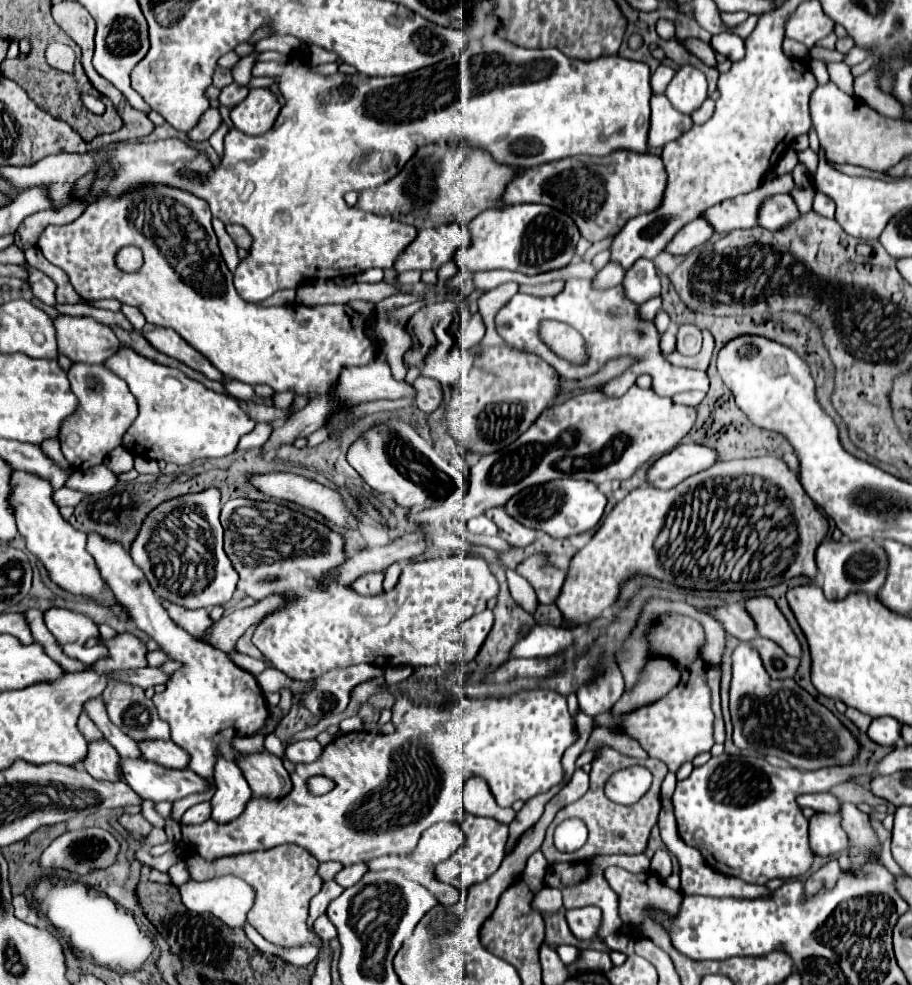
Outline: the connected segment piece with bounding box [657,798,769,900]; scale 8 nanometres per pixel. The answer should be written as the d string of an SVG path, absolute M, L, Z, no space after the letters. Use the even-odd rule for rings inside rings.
M665 798L665 800L661 802L661 812L659 812L659 822L657 822L657 826L659 826L661 840L665 842L667 850L669 850L671 854L675 854L677 860L679 860L679 864L681 864L681 892L683 892L683 894L695 894L695 896L735 896L735 898L747 898L747 900L755 900L755 898L769 896L767 886L745 884L743 880L715 874L715 872L701 860L701 854L699 854L695 848L689 848L689 846L677 836L673 806L671 806L671 800L669 800L669 798Z

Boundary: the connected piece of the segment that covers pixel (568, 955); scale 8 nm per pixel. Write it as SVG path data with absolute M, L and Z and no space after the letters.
M563 944L563 946L557 946L557 954L561 956L561 960L563 960L565 964L571 964L571 960L577 960L579 950L577 950L575 946L567 946L567 944Z

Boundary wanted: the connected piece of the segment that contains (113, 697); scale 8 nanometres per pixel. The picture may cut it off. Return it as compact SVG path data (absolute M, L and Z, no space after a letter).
M107 678L103 702L109 720L127 736L137 740L169 740L169 726L159 720L153 702L145 698L145 690L121 680Z

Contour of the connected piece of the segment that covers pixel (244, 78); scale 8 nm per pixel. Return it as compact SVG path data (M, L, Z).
M256 52L246 55L240 58L240 60L234 65L232 68L232 75L236 83L246 86L246 84L250 81L252 77L250 72L255 64L257 55L258 53Z

